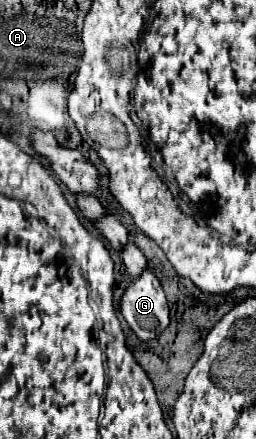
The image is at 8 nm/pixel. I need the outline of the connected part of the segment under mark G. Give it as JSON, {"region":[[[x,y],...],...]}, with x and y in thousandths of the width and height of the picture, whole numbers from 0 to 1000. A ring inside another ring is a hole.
{"region":[[[582,610],[488,656],[465,697],[543,774],[613,770],[660,743],[660,697],[637,656]]]}

